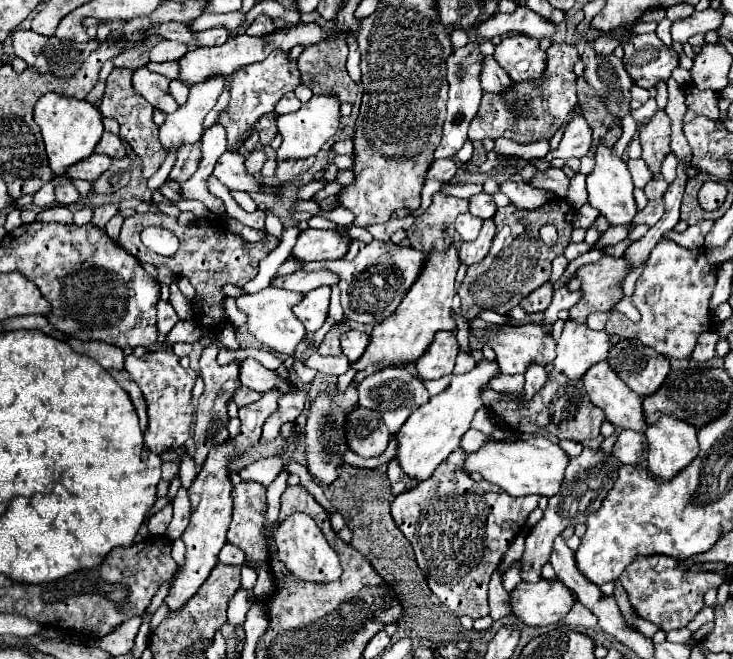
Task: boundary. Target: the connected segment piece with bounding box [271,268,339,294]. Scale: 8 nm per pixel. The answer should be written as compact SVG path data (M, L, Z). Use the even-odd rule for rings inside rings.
M299 270L299 272L293 272L289 276L279 276L271 282L271 286L277 286L277 288L287 288L287 290L293 290L293 292L311 292L319 286L333 286L339 282L339 276L331 270L313 270L313 272L307 272L307 270Z

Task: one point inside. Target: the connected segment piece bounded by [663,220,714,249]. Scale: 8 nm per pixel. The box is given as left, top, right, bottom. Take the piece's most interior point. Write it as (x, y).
(693, 237)

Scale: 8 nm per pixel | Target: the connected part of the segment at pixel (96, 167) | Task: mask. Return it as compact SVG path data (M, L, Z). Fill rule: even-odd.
M91 154L85 162L77 164L75 168L71 168L71 172L67 172L67 176L79 178L79 180L91 180L91 182L95 182L109 166L111 166L111 158L109 158L109 156Z

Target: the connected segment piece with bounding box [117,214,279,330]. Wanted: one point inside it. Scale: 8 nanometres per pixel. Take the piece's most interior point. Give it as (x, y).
(210, 256)

